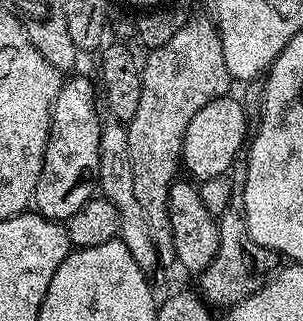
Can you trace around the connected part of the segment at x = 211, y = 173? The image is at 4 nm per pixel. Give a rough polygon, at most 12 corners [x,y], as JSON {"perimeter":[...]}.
{"perimeter":[[234,95],[192,115],[181,164],[199,182],[229,174],[248,141]]}

